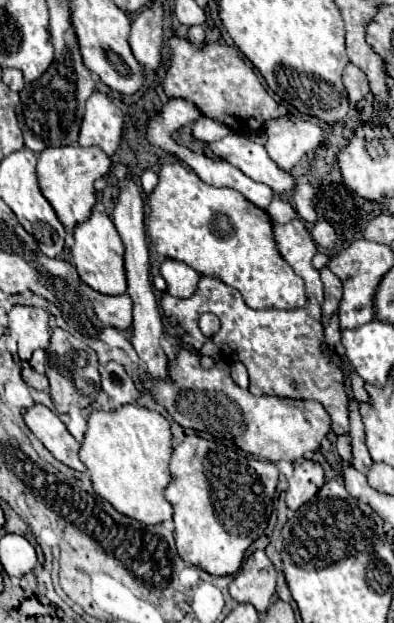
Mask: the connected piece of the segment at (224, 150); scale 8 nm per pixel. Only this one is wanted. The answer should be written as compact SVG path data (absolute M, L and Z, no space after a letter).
M227 135L211 143L211 155L229 161L231 165L239 167L247 177L269 185L279 195L289 193L297 187L297 179L289 171L279 171L263 145L247 141L245 137Z

